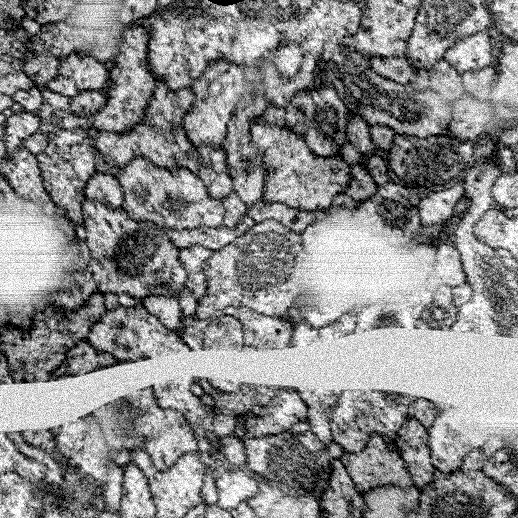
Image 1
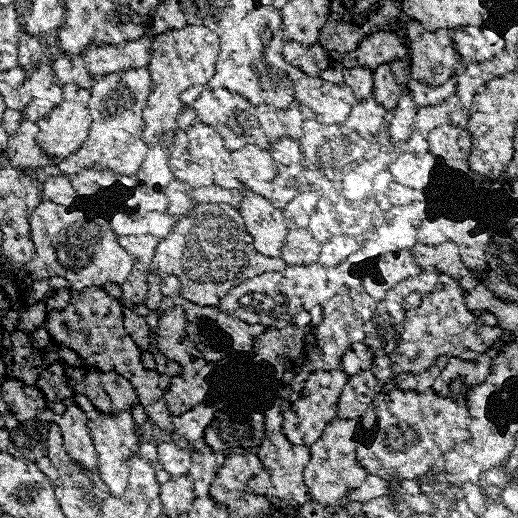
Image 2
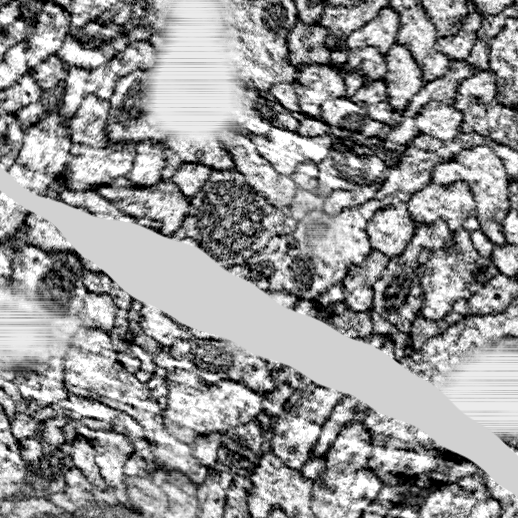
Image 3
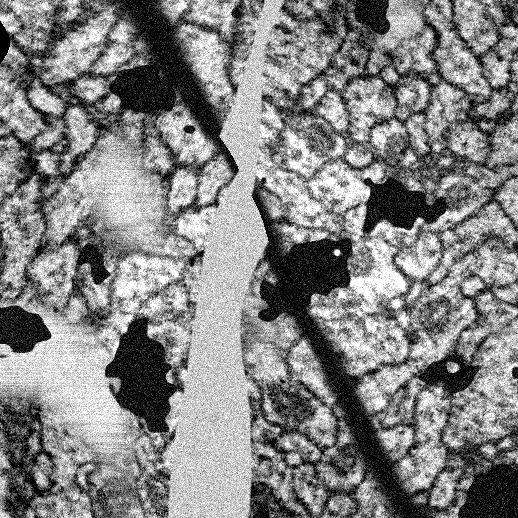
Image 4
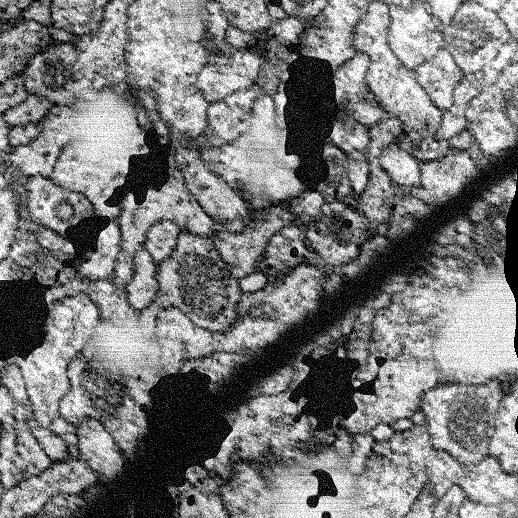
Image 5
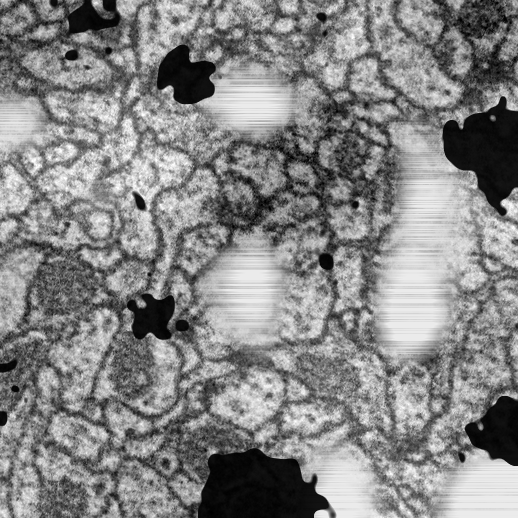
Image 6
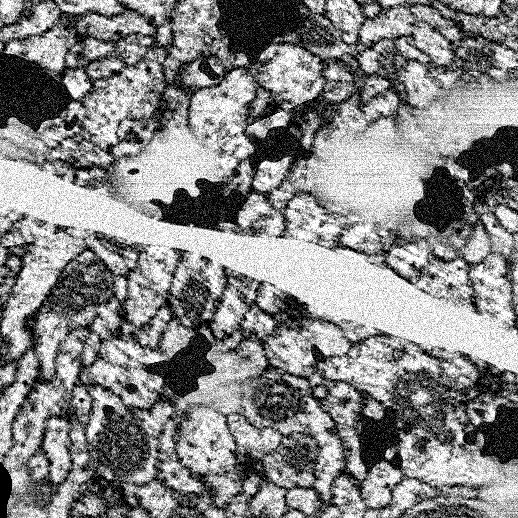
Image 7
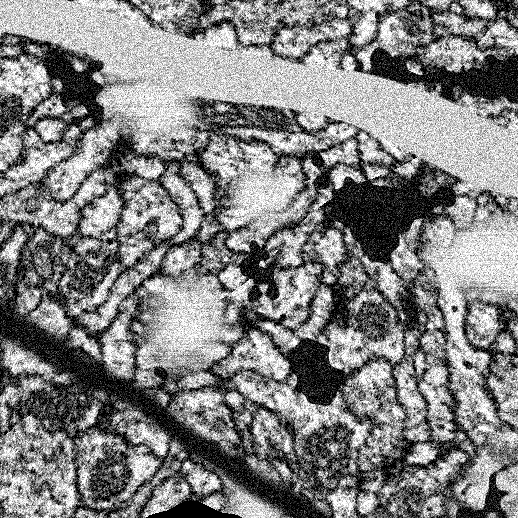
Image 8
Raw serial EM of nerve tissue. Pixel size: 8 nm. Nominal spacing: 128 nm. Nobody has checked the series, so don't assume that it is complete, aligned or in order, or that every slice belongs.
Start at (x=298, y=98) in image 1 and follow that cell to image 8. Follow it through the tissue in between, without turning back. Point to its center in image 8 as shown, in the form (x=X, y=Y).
(x=246, y=167)

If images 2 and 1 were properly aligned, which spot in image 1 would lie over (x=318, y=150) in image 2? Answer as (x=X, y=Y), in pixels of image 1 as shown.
(x=406, y=165)

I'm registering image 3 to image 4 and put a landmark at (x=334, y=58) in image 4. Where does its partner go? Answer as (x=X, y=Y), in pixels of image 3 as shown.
(x=283, y=44)

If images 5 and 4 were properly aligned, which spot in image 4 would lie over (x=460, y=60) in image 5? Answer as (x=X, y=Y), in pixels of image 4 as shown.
(x=517, y=26)

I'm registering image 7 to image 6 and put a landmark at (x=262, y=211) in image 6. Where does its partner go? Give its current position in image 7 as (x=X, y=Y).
(x=341, y=103)

